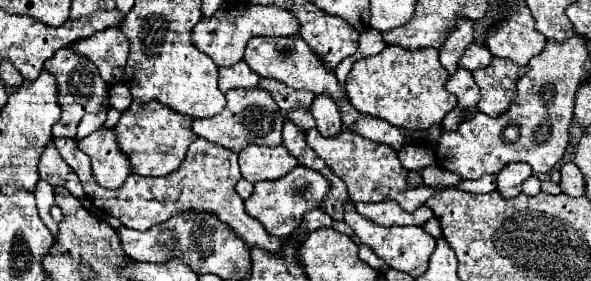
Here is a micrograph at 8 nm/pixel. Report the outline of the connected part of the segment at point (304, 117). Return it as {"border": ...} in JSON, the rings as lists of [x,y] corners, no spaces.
{"border":[[[303,107],[287,111],[287,113],[283,113],[283,117],[285,117],[285,121],[291,121],[293,125],[297,125],[299,131],[309,131],[315,127],[315,119],[313,119],[311,111],[303,109]]]}

